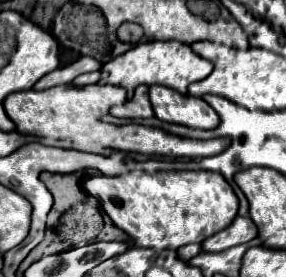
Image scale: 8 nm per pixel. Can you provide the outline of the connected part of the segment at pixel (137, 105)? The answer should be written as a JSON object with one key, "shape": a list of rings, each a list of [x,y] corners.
{"shape":[[[136,87],[134,97],[122,105],[116,105],[110,109],[110,115],[114,117],[126,117],[126,119],[136,119],[136,117],[152,117],[152,103],[148,99],[148,87]]]}

